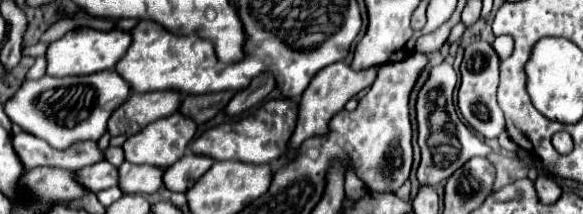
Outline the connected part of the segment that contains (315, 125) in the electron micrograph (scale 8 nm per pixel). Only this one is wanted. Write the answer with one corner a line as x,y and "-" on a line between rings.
337,61
329,67
323,67
315,77
313,83
309,83
305,95
301,95
299,99
299,107
297,107
297,125
291,137
291,155
295,155
297,147
309,139
309,137
317,137
317,135
327,135
329,133
329,121
343,109
343,105
355,97
359,91
367,89
373,85
373,79
377,77
377,67
369,67
365,71
353,71
349,65
345,65
343,61

